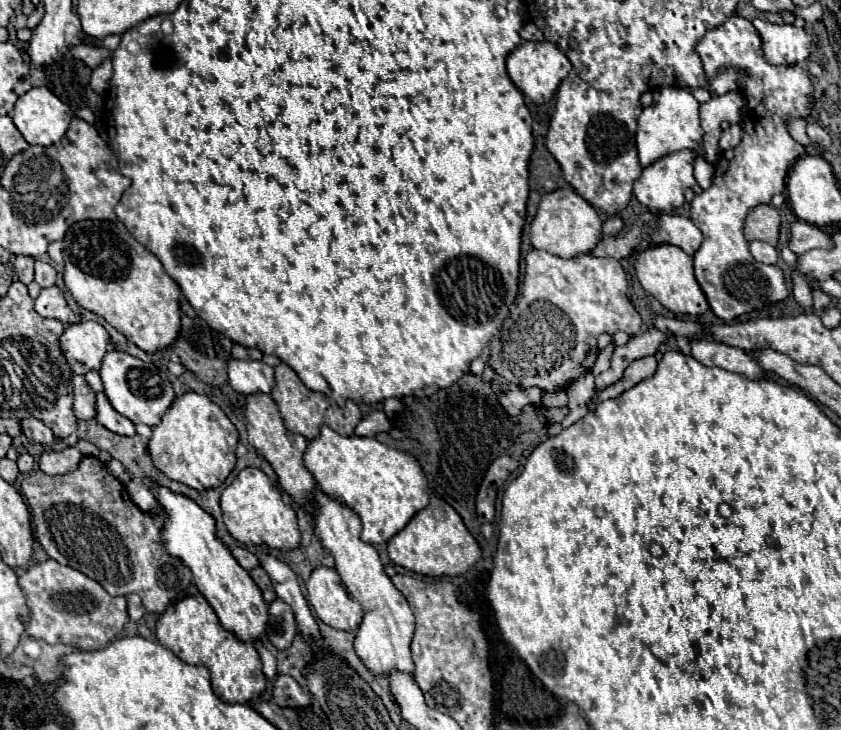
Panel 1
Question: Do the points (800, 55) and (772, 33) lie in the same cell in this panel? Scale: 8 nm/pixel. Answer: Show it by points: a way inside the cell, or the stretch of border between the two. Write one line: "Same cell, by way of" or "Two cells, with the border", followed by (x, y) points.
Same cell, by way of (800, 45)

